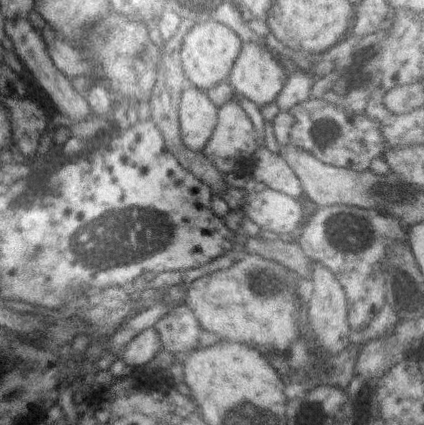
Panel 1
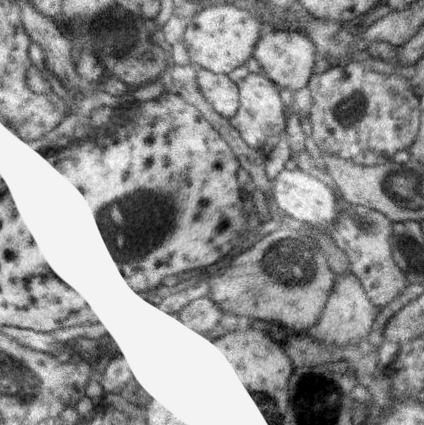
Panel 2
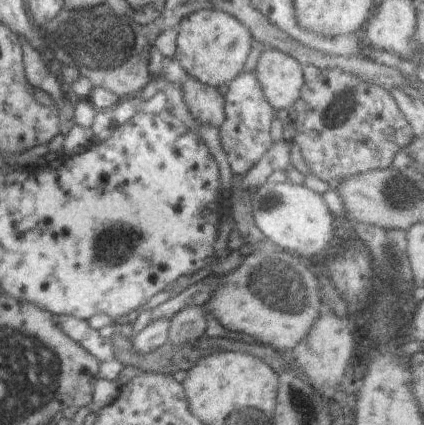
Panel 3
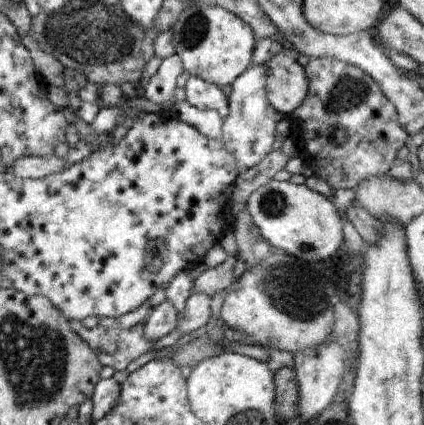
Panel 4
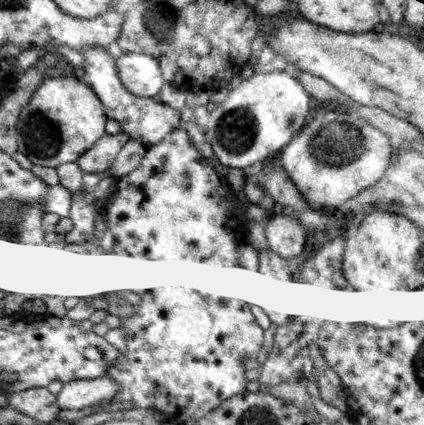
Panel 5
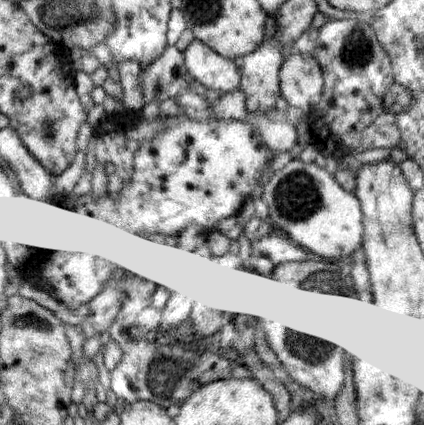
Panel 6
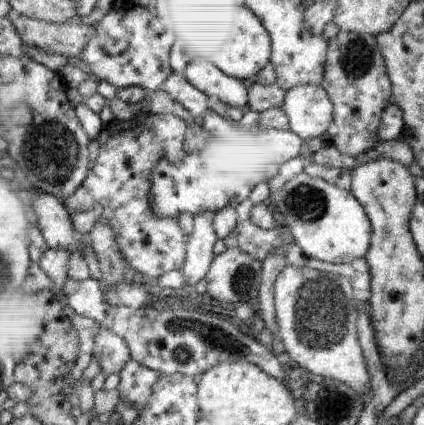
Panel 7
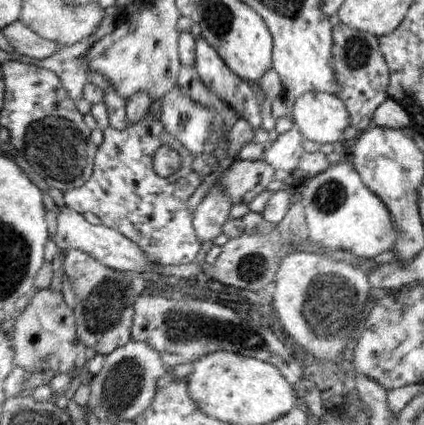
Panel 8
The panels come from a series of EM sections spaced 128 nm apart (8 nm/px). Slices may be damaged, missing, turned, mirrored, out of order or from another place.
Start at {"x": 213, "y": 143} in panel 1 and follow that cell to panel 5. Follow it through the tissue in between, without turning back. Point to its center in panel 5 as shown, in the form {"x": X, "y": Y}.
{"x": 149, "y": 120}

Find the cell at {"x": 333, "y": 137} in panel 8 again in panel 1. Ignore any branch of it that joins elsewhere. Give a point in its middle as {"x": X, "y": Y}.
{"x": 256, "y": 76}

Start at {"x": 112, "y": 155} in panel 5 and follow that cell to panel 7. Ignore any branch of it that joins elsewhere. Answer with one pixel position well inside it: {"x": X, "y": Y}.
{"x": 202, "y": 74}

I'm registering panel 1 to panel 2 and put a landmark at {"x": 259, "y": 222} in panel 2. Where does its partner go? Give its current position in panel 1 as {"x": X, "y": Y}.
{"x": 237, "y": 243}

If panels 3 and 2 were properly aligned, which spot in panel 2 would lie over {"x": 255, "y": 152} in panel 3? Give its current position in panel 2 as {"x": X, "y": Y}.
{"x": 272, "y": 137}

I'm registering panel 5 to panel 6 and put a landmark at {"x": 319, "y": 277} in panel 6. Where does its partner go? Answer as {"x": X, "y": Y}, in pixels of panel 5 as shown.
{"x": 323, "y": 133}

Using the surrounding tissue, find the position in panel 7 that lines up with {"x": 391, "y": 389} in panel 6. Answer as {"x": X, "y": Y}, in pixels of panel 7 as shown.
{"x": 402, "y": 356}

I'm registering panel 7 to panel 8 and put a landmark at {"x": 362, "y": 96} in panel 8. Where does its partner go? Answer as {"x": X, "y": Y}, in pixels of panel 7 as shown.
{"x": 365, "y": 102}

